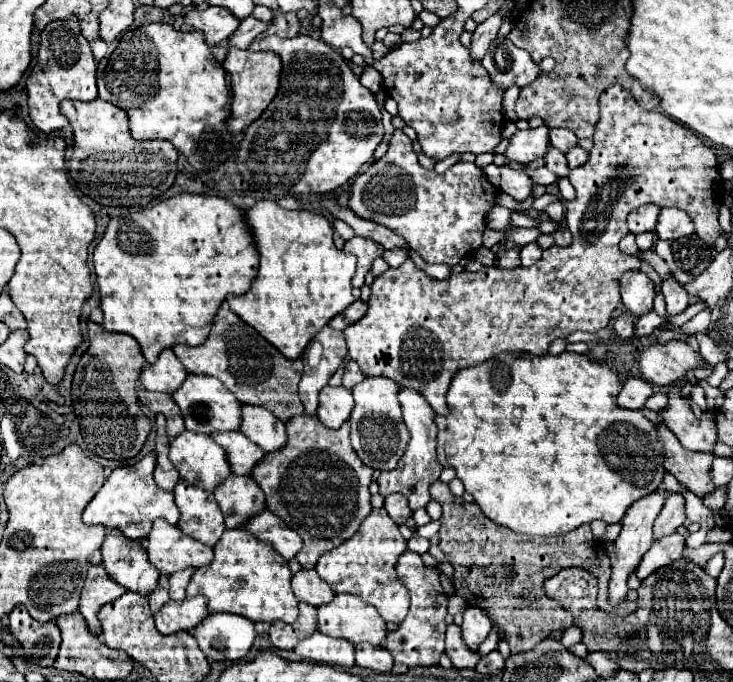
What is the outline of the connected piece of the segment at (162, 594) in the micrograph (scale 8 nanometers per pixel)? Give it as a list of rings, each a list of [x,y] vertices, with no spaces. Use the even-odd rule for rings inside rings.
[[[161,575],[161,577],[159,577],[159,585],[155,587],[155,591],[151,591],[151,593],[147,595],[147,601],[149,601],[153,613],[155,613],[157,609],[161,609],[161,605],[163,605],[165,601],[169,601],[169,575]]]

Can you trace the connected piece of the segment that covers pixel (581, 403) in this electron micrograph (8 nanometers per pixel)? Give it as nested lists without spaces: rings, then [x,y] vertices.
[[[501,353],[499,357],[487,359],[479,365],[471,365],[459,369],[451,379],[451,387],[447,391],[447,407],[449,415],[435,415],[437,423],[437,459],[443,467],[451,467],[457,473],[457,479],[463,481],[465,491],[473,495],[473,501],[481,507],[481,511],[495,521],[497,525],[505,525],[517,533],[525,535],[563,535],[579,525],[591,523],[595,519],[603,519],[605,523],[619,523],[625,515],[627,507],[637,499],[649,495],[661,485],[663,479],[663,455],[655,437],[655,425],[645,419],[639,411],[621,409],[617,405],[617,393],[621,391],[621,379],[609,369],[605,363],[591,361],[587,355],[579,353],[561,353],[561,355],[531,355],[531,353]]]

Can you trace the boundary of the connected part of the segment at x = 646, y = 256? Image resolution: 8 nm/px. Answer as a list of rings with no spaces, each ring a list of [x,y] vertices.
[[[649,249],[649,251],[639,251],[635,257],[637,257],[641,263],[651,265],[651,267],[659,273],[661,279],[665,279],[665,275],[669,275],[669,267],[667,267],[667,263],[665,263],[653,249]]]

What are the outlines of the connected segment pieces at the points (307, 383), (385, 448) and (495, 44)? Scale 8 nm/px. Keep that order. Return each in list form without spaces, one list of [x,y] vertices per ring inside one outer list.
[[[325,325],[307,345],[303,353],[303,375],[299,381],[299,397],[307,415],[317,411],[317,395],[327,385],[329,377],[339,369],[347,355],[347,343],[343,331]]]
[[[365,377],[353,387],[355,409],[349,417],[351,423],[351,445],[361,457],[361,461],[373,469],[395,469],[397,461],[409,441],[407,427],[401,417],[401,407],[397,401],[399,385],[389,381],[389,377]]]
[[[507,37],[493,39],[481,63],[487,69],[491,81],[503,89],[509,85],[525,87],[539,75],[539,65],[531,61],[529,53],[515,47]]]

